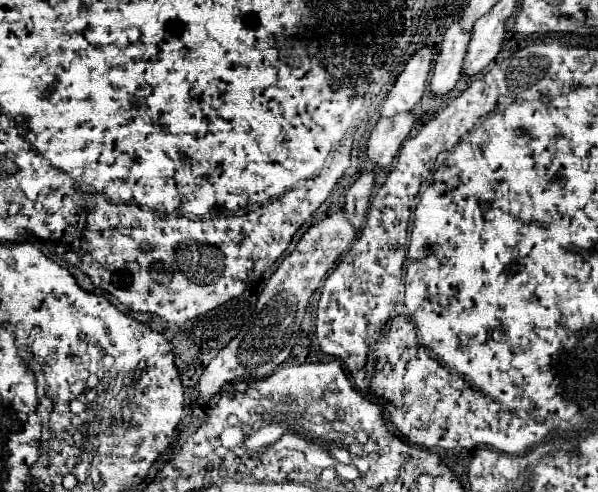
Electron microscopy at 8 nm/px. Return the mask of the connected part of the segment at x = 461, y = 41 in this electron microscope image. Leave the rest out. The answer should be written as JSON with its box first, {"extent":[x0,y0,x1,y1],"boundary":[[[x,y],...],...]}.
{"extent":[429,16,471,96],"boundary":[[[457,16],[443,36],[441,52],[435,60],[433,78],[429,80],[429,90],[435,96],[445,96],[449,90],[453,90],[455,82],[459,80],[469,38],[471,32],[465,34],[465,30],[461,30],[461,16]]]}

